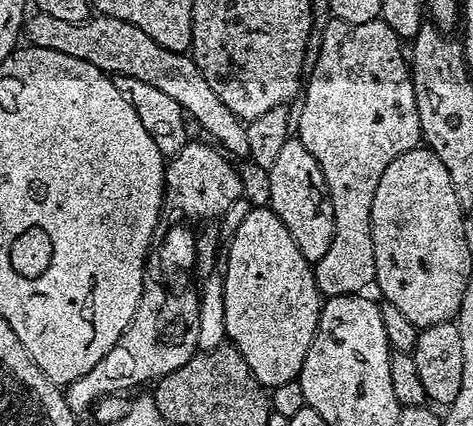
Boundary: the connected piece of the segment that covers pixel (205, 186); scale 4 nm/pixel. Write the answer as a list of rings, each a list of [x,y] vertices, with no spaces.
[[[189,140],[164,166],[164,199],[189,222],[212,221],[223,218],[224,212],[236,199],[244,196],[242,179],[237,168],[213,144],[203,145]]]

